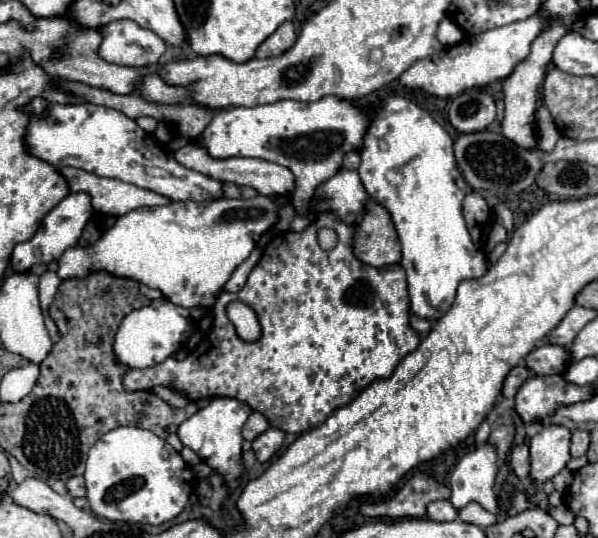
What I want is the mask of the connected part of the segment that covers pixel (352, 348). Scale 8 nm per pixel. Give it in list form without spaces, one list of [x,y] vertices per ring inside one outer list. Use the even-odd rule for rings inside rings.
[[[322,212],[304,232],[276,234],[264,248],[264,254],[246,286],[240,292],[222,292],[214,304],[214,324],[202,344],[184,360],[168,358],[162,364],[130,370],[124,376],[128,390],[150,390],[154,386],[172,386],[190,400],[230,396],[244,400],[252,410],[264,412],[270,424],[284,432],[308,432],[322,424],[334,410],[350,404],[368,384],[388,378],[396,364],[420,344],[420,336],[410,328],[410,300],[406,290],[406,272],[400,264],[384,268],[372,268],[356,260],[352,252],[354,228],[340,222],[332,212]],[[332,228],[338,234],[338,244],[332,250],[322,250],[318,244],[318,230]],[[240,300],[254,308],[260,326],[264,330],[258,342],[242,342],[234,326],[228,324],[226,304]]]

